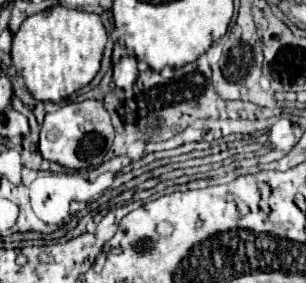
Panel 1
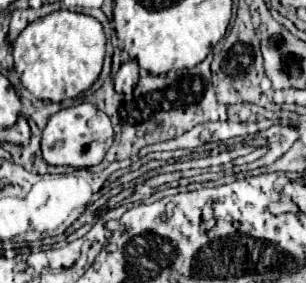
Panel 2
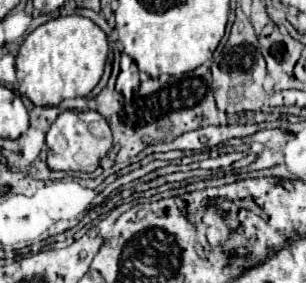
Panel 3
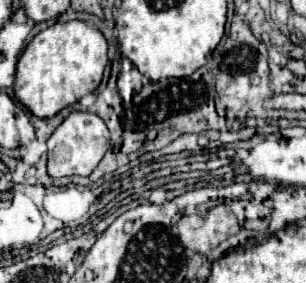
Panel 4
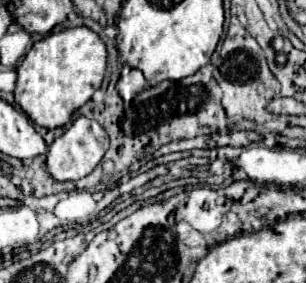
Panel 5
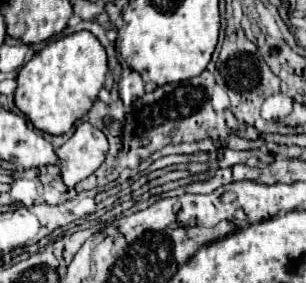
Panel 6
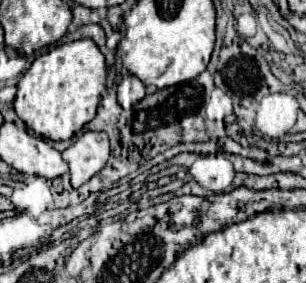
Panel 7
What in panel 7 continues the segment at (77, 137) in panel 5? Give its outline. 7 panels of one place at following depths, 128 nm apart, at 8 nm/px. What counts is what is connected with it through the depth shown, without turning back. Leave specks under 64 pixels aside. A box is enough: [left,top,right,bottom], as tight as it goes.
[62,132,110,188]

